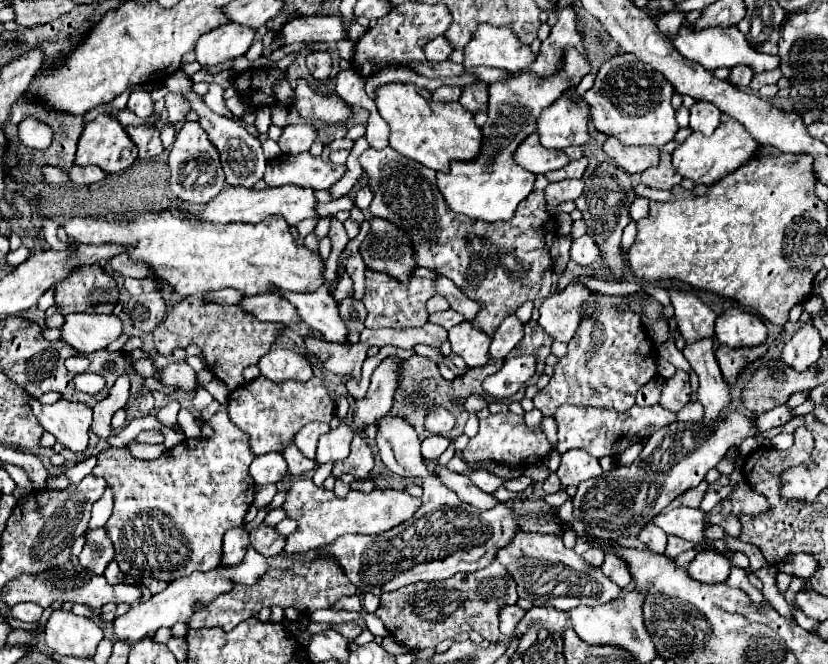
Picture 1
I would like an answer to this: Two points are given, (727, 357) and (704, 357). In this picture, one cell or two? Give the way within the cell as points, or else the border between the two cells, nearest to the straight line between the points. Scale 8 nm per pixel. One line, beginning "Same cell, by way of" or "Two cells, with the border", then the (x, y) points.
Two cells, with the border (715, 351), (716, 359), (719, 363), (719, 368), (721, 369), (723, 378), (725, 379), (725, 382), (727, 382), (728, 385), (730, 385)

